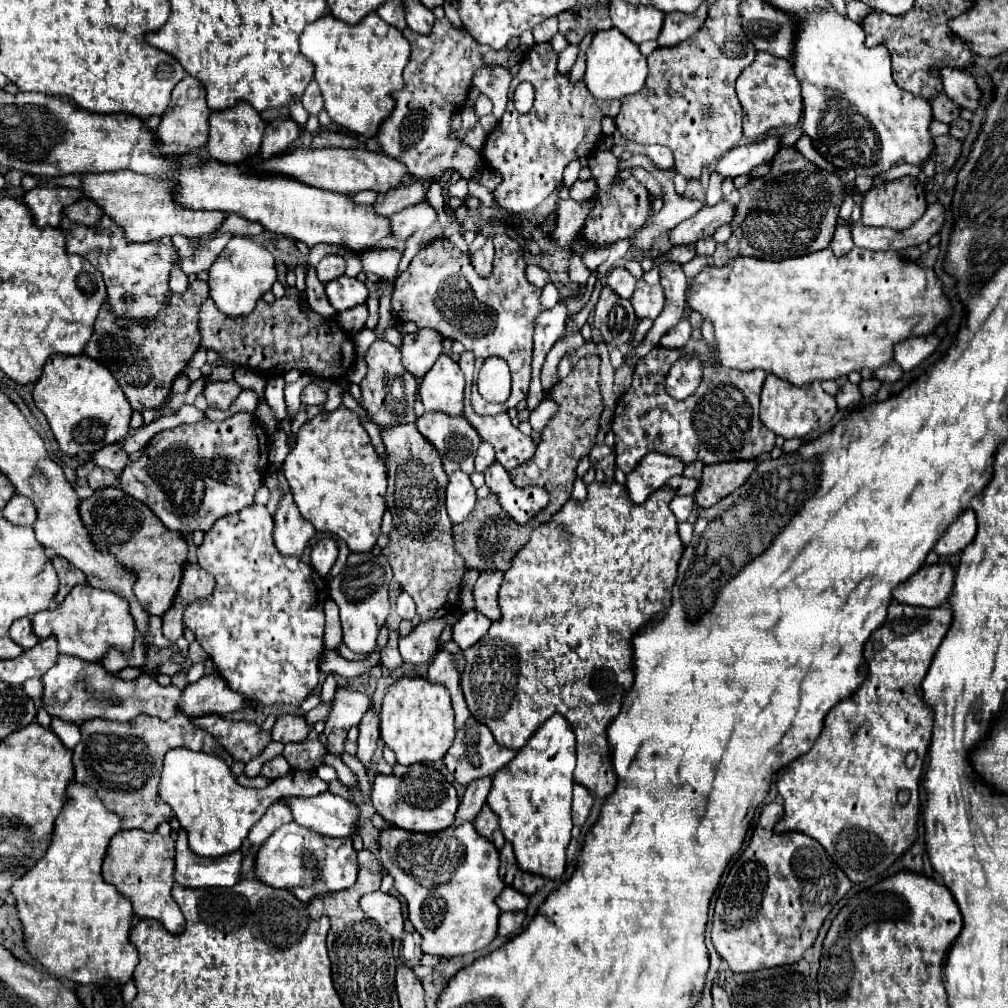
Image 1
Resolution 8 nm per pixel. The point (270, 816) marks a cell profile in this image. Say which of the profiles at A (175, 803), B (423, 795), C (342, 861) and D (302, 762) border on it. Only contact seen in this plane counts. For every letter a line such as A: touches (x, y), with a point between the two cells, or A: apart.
A: touches (262, 815)
B: apart
C: touches (274, 832)
D: apart

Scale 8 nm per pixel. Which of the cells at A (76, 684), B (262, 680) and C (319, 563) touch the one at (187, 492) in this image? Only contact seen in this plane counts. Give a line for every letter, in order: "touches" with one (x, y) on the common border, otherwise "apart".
A: apart
B: touches (228, 515)
C: apart

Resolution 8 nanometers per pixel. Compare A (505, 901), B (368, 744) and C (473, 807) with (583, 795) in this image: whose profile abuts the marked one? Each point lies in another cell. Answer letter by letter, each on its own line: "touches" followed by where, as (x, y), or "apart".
A: apart
B: apart
C: apart

